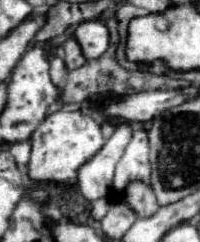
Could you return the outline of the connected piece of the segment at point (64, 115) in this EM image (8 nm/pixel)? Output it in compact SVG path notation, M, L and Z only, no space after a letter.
M57 111L33 131L31 135L31 159L29 177L33 181L55 181L55 183L75 183L77 169L89 161L101 147L105 139L101 125L83 111Z

